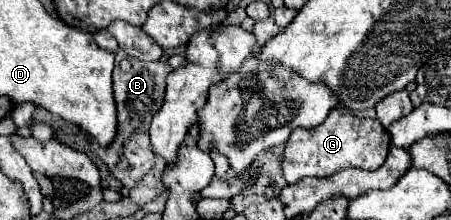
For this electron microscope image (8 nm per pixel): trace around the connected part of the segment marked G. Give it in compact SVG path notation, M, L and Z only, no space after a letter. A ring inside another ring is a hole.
M336 106L328 118L314 128L296 128L284 148L282 174L288 184L300 182L306 176L326 178L344 168L378 170L390 150L390 134L380 120L364 120L354 116L350 110Z

